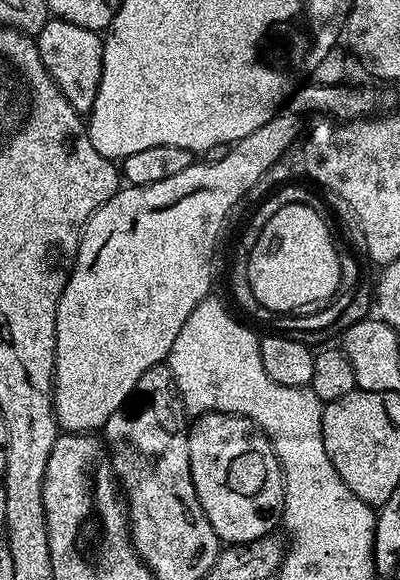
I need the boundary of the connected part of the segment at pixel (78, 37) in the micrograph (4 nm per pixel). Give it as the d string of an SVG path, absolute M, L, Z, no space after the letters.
M52 19L36 34L36 40L40 59L56 87L60 87L64 99L72 103L76 112L89 114L90 108L96 103L96 91L100 87L103 38L95 30Z

